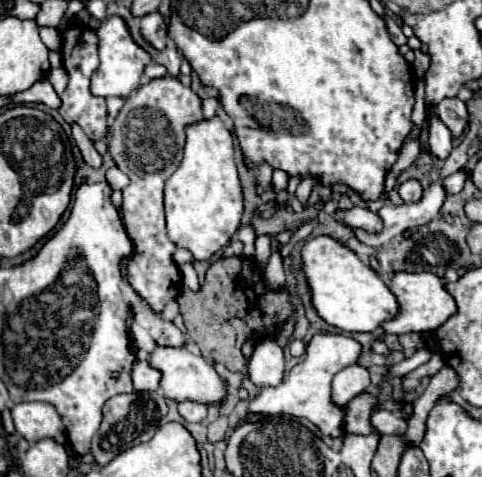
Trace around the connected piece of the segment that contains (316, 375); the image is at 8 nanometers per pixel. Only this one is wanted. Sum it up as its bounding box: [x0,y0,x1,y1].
[248,334,360,436]

